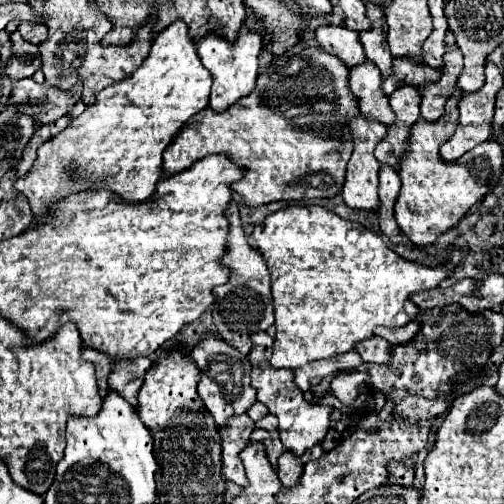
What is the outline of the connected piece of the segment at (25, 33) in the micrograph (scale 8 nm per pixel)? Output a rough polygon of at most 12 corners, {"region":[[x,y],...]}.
{"region":[[22,21],[20,35],[34,45],[46,39],[46,25]]}

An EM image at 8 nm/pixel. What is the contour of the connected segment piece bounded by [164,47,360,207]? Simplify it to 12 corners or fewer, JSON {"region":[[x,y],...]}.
{"region":[[306,47],[196,113],[164,175],[224,153],[248,207],[332,199],[352,155],[346,65]]}

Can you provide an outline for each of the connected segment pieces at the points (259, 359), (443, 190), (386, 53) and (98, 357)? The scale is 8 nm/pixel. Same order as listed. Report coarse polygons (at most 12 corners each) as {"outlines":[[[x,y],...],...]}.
{"outlines":[[[254,335],[252,387],[278,417],[284,449],[320,445],[332,407],[308,403],[292,369],[268,365],[272,337]],[[460,91],[444,117],[410,131],[400,163],[396,223],[416,247],[456,227],[502,177],[474,177],[438,149],[456,129]],[[376,5],[368,7],[372,29],[362,31],[366,59],[384,77],[392,73],[386,45],[386,17]],[[84,349],[88,361],[96,365],[100,391],[106,389],[112,359],[100,351]]]}

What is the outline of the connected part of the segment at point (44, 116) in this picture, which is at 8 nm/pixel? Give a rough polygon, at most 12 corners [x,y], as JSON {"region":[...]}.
{"region":[[32,79],[16,81],[10,103],[36,125],[70,113],[78,93],[58,93]]}

